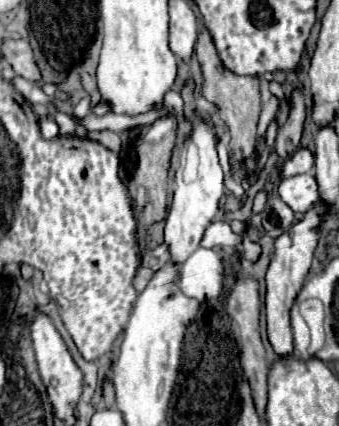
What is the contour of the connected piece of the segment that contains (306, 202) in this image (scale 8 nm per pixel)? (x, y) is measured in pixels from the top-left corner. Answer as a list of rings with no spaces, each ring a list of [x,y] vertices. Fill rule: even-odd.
[[[299,174],[283,180],[277,194],[295,214],[305,214],[317,202],[317,182],[311,174]]]

